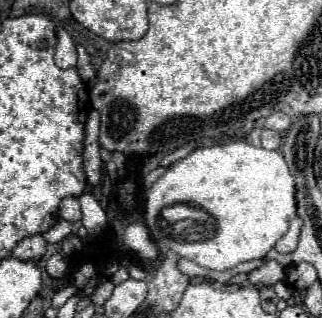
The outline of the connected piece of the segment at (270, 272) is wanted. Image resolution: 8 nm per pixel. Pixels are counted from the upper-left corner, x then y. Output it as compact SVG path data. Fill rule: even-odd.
M265 259L265 265L247 273L251 285L267 285L273 287L277 281L285 281L285 267L273 259Z

